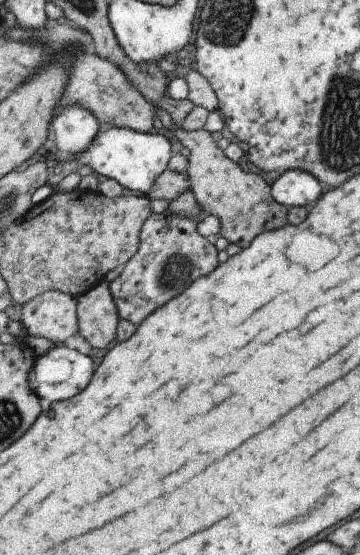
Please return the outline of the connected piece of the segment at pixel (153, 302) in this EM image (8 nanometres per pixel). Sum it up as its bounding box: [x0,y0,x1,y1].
[109,209,220,326]

